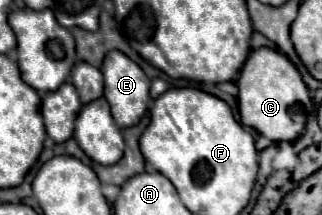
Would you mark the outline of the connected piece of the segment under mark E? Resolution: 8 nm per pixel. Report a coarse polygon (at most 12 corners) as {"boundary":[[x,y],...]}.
{"boundary":[[119,50],[105,56],[105,98],[121,128],[147,112],[151,80]]}

